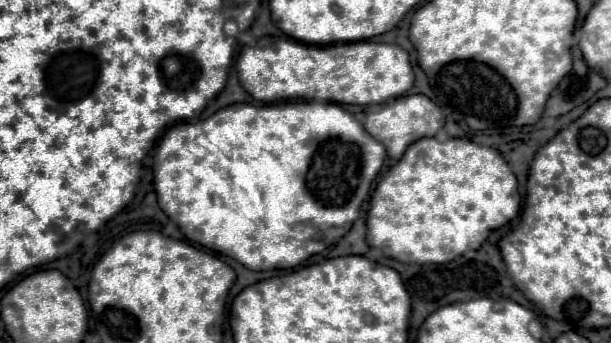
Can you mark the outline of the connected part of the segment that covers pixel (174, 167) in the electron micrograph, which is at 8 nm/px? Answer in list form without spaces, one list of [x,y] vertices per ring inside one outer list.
[[[233,104],[207,120],[169,126],[153,156],[153,184],[161,210],[191,242],[235,258],[251,270],[287,270],[349,232],[383,160],[383,144],[340,104]]]

